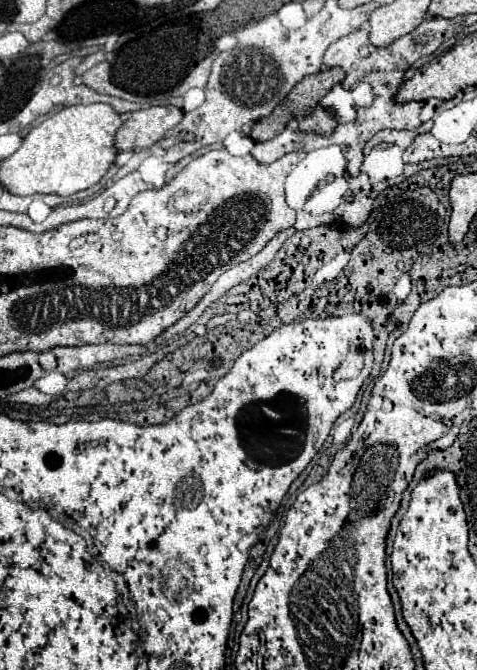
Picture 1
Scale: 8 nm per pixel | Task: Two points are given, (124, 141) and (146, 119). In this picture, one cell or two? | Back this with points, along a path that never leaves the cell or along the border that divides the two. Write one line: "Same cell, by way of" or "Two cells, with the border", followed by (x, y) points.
Same cell, by way of (135, 130)

